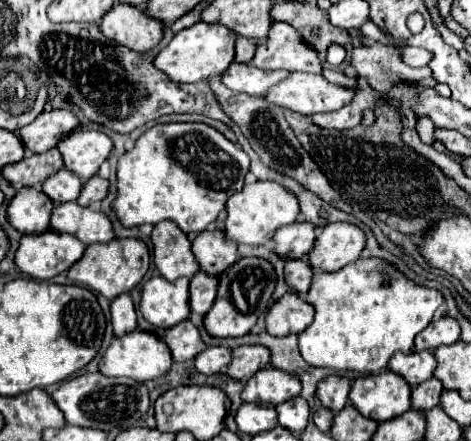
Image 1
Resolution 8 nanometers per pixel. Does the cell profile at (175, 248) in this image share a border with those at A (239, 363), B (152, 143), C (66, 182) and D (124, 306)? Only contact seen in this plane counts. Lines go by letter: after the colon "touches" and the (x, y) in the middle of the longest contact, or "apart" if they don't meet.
A: apart
B: touches (175, 224)
C: apart
D: apart

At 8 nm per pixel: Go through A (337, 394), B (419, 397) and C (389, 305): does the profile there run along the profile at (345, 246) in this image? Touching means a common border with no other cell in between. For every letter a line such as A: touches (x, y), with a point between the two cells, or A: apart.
A: apart
B: apart
C: touches (338, 269)

